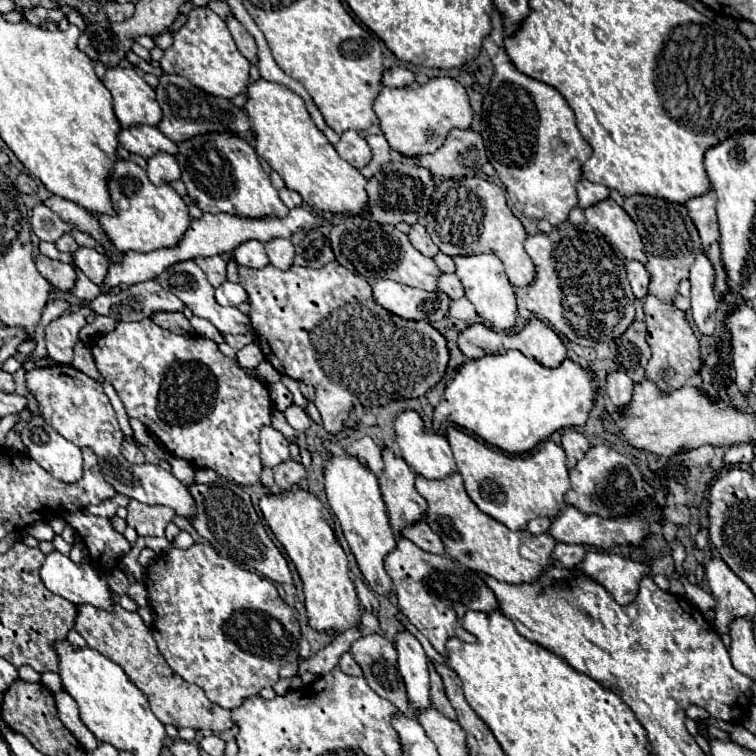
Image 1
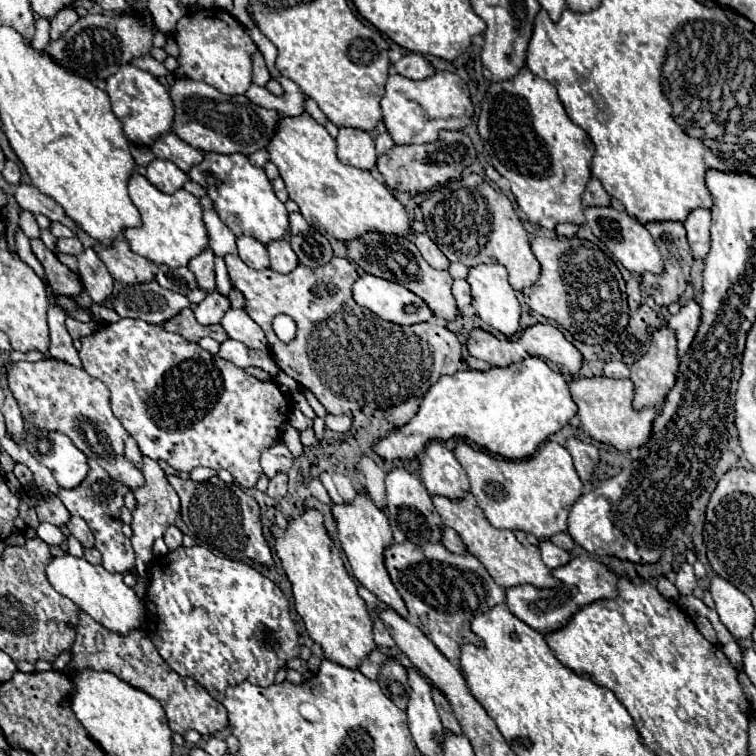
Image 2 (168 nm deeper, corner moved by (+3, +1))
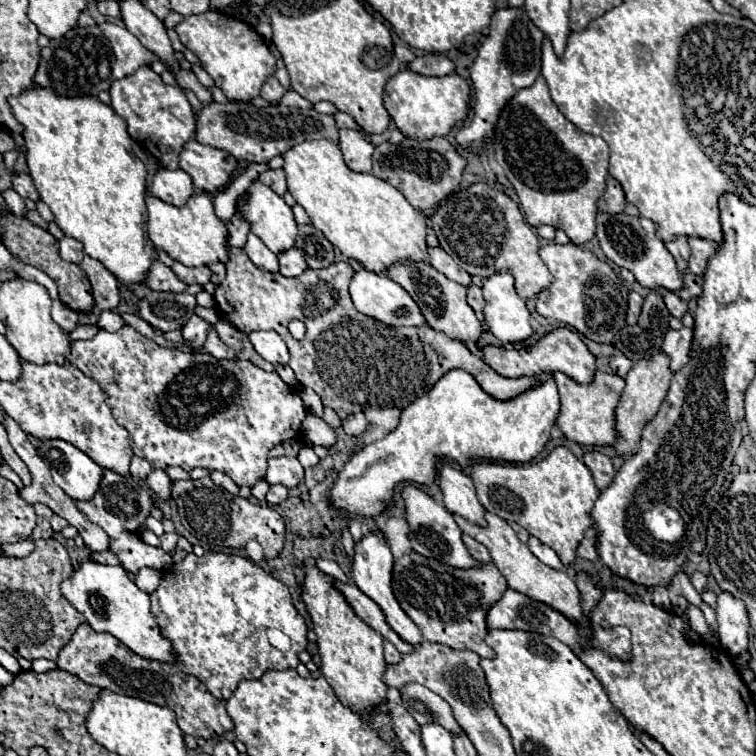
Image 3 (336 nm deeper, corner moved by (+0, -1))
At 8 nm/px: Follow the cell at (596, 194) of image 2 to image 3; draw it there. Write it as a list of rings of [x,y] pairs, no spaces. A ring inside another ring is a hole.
[[[607,178],[605,192],[603,192],[603,196],[599,198],[599,202],[597,202],[599,212],[619,214],[619,212],[623,212],[625,204],[627,204],[627,202],[625,202],[625,194],[623,194],[621,184],[619,184],[615,178]]]

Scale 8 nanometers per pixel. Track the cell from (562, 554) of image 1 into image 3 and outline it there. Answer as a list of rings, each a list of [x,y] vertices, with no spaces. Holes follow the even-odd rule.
[[[535,536],[529,538],[527,546],[529,546],[529,550],[531,550],[531,552],[533,552],[533,554],[543,562],[543,564],[547,564],[547,566],[551,566],[551,568],[555,568],[555,570],[563,570],[563,564],[561,564],[559,556],[557,556],[549,546],[541,544]]]

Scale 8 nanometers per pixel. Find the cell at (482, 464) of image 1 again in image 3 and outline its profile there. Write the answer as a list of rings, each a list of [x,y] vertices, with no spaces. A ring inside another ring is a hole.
[[[557,446],[543,460],[529,464],[479,462],[473,464],[471,480],[479,502],[487,512],[523,526],[531,536],[553,548],[565,566],[575,560],[575,548],[581,542],[583,532],[593,526],[589,512],[599,496],[599,490],[589,468],[575,458],[569,448]]]

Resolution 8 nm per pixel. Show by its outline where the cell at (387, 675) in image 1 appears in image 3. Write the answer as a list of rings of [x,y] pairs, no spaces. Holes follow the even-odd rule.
[[[413,682],[401,686],[399,692],[401,692],[401,704],[419,724],[437,722],[443,724],[451,734],[455,734],[455,728],[459,728],[459,724],[455,722],[449,704],[441,696]]]

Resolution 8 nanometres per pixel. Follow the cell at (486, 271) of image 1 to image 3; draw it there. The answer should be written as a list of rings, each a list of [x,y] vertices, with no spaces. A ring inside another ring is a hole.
[[[497,272],[483,278],[485,324],[503,342],[521,342],[533,334],[525,300],[515,292],[513,276]]]

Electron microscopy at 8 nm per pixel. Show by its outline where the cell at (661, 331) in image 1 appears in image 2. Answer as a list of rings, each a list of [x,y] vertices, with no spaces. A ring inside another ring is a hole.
[[[664,326],[664,328],[654,332],[654,338],[652,338],[648,354],[644,354],[630,368],[632,370],[630,380],[634,382],[634,400],[632,400],[634,410],[654,408],[654,406],[660,406],[664,402],[666,394],[670,392],[670,388],[676,382],[678,364],[680,364],[680,360],[678,360],[678,352],[676,352],[676,336],[674,336],[674,332],[668,326]]]

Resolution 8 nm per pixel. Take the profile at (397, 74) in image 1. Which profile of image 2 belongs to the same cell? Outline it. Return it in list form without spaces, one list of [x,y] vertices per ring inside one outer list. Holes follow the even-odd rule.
[[[406,54],[394,64],[394,72],[412,80],[424,80],[434,74],[434,68],[422,54]]]

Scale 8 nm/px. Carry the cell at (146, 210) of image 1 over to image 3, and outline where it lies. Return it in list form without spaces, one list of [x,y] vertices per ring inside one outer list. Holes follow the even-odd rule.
[[[147,194],[145,202],[149,212],[149,238],[157,252],[165,252],[183,266],[211,266],[217,260],[227,262],[227,228],[215,216],[211,196],[193,194],[181,208],[167,204],[153,194]]]

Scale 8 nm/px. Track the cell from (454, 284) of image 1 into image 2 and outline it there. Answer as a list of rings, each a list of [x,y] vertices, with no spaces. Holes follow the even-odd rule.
[[[454,280],[452,292],[454,292],[454,298],[456,298],[458,306],[468,306],[468,304],[472,302],[470,286],[468,286],[468,282],[466,282],[466,280]]]

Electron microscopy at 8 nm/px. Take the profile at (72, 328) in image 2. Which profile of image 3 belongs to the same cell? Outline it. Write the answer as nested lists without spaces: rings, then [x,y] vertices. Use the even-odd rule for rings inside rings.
[[[61,300],[53,302],[53,320],[61,326],[63,332],[67,332],[67,334],[73,332],[77,328],[77,324],[79,324],[77,318],[79,318],[79,314],[75,310],[67,308]]]

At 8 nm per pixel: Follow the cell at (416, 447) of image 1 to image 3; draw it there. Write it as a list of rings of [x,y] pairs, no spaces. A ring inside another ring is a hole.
[[[441,462],[439,488],[441,488],[443,500],[445,500],[445,508],[451,514],[459,514],[473,524],[485,524],[485,520],[483,520],[485,508],[477,500],[471,478],[467,474],[463,474],[461,468],[457,468],[449,462]]]

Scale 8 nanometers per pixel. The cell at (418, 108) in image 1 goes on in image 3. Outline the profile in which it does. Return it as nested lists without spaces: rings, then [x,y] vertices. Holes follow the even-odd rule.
[[[401,70],[389,78],[385,86],[385,108],[401,134],[413,140],[431,140],[435,136],[447,136],[451,128],[467,118],[469,112],[469,84],[457,74],[443,78],[421,76],[411,70]]]

